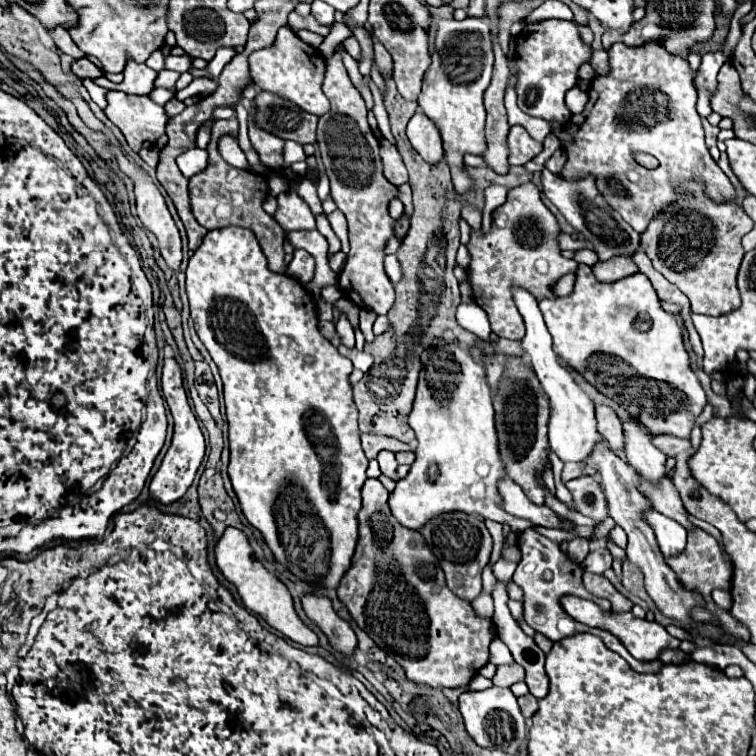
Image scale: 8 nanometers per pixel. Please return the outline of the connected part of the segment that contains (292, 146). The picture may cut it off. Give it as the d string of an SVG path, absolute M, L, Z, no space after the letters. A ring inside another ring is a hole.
M285 142L285 162L287 164L293 164L297 160L305 160L305 152L303 152L303 146L297 144L297 142Z

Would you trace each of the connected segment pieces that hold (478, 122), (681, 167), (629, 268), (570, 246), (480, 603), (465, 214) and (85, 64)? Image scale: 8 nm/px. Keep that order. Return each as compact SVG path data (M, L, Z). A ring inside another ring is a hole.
M465 18L463 22L457 20L443 20L439 22L437 36L435 36L435 50L431 52L431 66L425 72L423 78L423 90L417 98L421 110L431 118L443 138L445 146L445 160L451 166L451 176L453 176L453 186L461 194L471 188L473 180L467 176L463 170L463 154L483 154L487 150L485 144L485 108L483 108L483 94L487 86L491 84L491 70L493 70L493 40L491 40L491 30L485 20L479 18Z
M617 42L609 50L609 64L611 72L591 82L587 108L571 116L565 124L565 130L573 134L575 142L565 148L567 164L561 178L577 180L579 176L593 174L599 192L611 208L637 232L643 232L647 224L675 200L671 182L703 180L707 194L715 202L733 200L735 190L729 178L705 146L701 118L695 110L695 76L687 60L667 54L661 42L647 42L639 48ZM633 152L655 156L659 166L655 170L639 166L633 160ZM591 156L597 156L597 160Z
M619 256L619 258L611 258L607 262L597 262L593 266L593 274L599 282L617 282L621 278L627 278L631 274L637 274L639 268L635 266L635 262L627 256Z
M561 234L561 236L559 236L559 246L561 246L561 250L577 251L583 248L595 250L591 242L585 240L573 240L569 234Z
M485 590L479 594L479 598L475 598L473 602L473 608L475 608L475 612L479 614L479 616L487 616L487 618L491 618L491 614L493 614L493 598L491 598L491 594L487 594Z
M465 204L463 210L461 210L461 218L463 218L471 228L479 230L479 226L481 226L481 210L479 210L479 208L475 208L475 206L471 206L471 204Z
M87 58L75 60L71 70L73 70L73 74L79 76L79 78L91 78L91 80L95 80L95 78L101 76L101 70L99 70L95 64L91 64Z

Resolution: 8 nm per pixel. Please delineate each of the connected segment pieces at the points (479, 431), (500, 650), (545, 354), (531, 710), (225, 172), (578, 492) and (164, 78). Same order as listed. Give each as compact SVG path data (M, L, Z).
M435 340L429 350L421 354L421 374L417 384L417 396L413 402L413 410L409 414L409 426L417 436L415 462L409 474L397 482L395 492L389 496L389 506L393 516L411 530L419 530L427 520L443 514L443 512L465 512L477 514L499 524L511 528L511 532L521 534L527 528L533 528L531 522L523 518L515 518L501 510L497 482L505 476L503 462L499 458L497 448L497 432L495 432L495 412L491 404L491 390L485 382L485 368L473 362L469 350L461 350L459 342L447 344L445 340Z
M495 636L493 642L491 642L491 648L489 648L489 662L493 664L513 664L513 658L511 658L511 652L503 646L503 642Z
M515 288L513 296L515 296L515 304L517 304L517 308L525 320L525 328L527 328L527 334L521 340L521 348L529 356L531 366L533 366L533 370L535 370L535 374L537 374L537 378L539 378L539 382L541 382L541 386L543 386L543 390L551 402L549 446L561 458L561 462L585 462L591 456L591 450L595 448L595 444L601 442L601 436L595 428L593 402L577 386L577 382L569 374L569 370L561 364L557 354L553 354L551 334L545 326L543 314L541 314L535 298L527 290L521 290L521 288Z
M525 694L525 696L519 700L519 708L521 708L525 720L529 722L531 716L537 712L537 700L535 700L531 694Z
M231 118L231 120L217 120L213 122L213 128L211 128L211 142L207 146L207 152L209 152L209 166L195 174L191 180L189 180L189 196L191 196L191 212L195 216L195 220L205 226L207 230L213 230L213 228L225 228L225 226L243 226L243 228L249 228L255 232L255 236L259 236L259 244L261 244L261 250L263 254L267 256L269 260L269 270L273 272L279 272L279 274L285 274L287 266L283 262L283 228L269 216L263 212L261 204L267 196L267 184L261 176L249 172L249 170L239 170L239 168L233 168L229 166L219 150L217 150L217 144L219 144L219 138L223 134L237 134L239 130L239 124L237 124L237 118Z
M581 476L581 478L569 480L565 486L569 488L569 492L573 496L573 502L583 516L595 518L599 522L603 522L609 516L605 494L603 494L603 490L601 490L601 486L595 478Z
M161 70L157 80L155 80L155 86L161 86L161 88L167 88L174 90L177 78L181 76L181 72L171 72L171 70Z

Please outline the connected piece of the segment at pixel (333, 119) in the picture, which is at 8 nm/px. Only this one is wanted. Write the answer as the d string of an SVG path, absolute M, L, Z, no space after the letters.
M335 52L325 62L325 66L327 70L323 80L323 94L329 98L331 110L319 118L317 144L327 176L331 180L331 196L349 222L351 242L347 264L339 276L339 286L343 294L359 308L371 308L377 314L387 314L395 302L395 288L383 270L383 250L387 240L393 236L395 220L389 216L387 206L395 198L397 186L393 186L383 176L379 142L367 124L365 102L357 88L351 84L341 54Z

